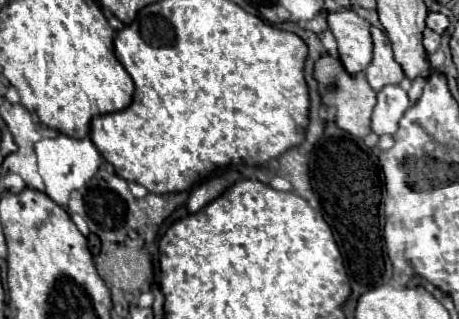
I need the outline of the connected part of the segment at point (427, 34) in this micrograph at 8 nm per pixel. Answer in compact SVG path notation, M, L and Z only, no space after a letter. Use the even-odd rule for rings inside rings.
M426 28L424 30L424 48L426 48L426 52L432 56L438 46L440 46L440 36L436 32L432 32L430 28Z

